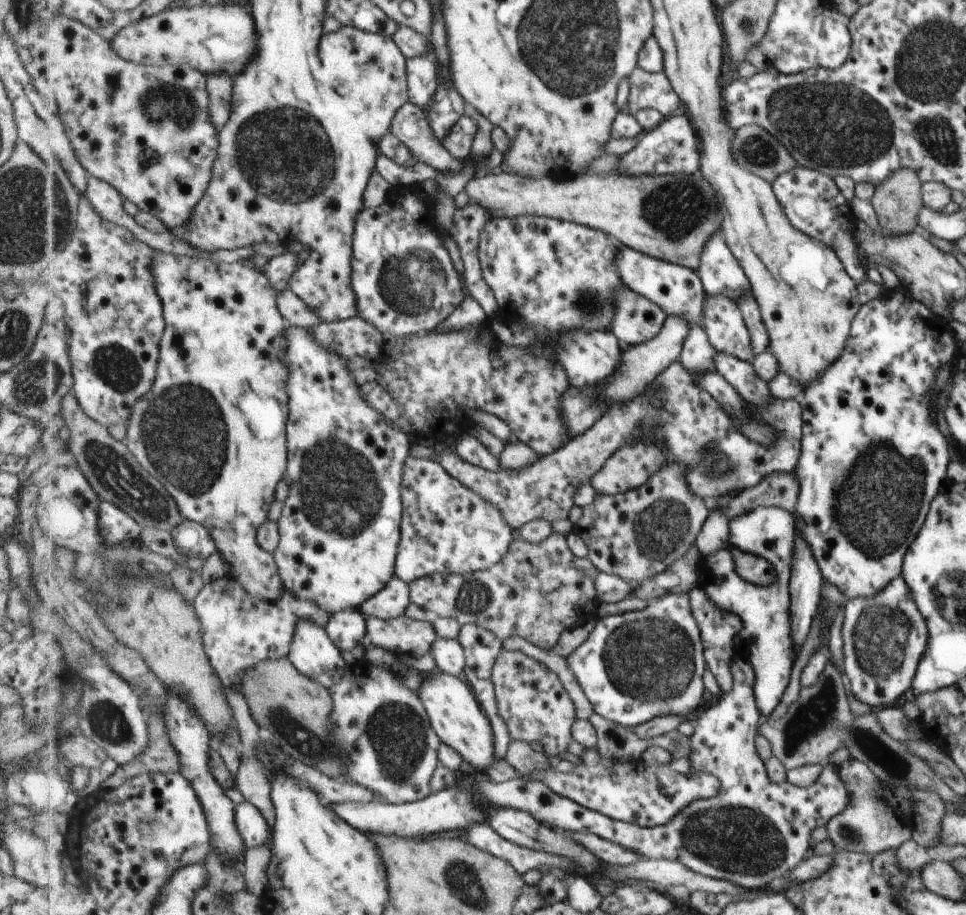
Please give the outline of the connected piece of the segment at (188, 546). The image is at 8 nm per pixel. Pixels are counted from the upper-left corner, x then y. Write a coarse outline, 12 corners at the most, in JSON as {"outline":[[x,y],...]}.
{"outline":[[185,519],[172,531],[179,552],[205,562],[218,552],[209,530]]}

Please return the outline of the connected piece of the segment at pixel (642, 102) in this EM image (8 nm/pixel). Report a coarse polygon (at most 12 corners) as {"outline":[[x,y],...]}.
{"outline":[[637,68],[630,77],[629,113],[681,108],[664,71]]}

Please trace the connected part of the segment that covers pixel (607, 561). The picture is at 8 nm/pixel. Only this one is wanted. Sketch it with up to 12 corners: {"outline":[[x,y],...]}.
{"outline":[[668,464],[598,494],[573,532],[635,588],[696,544],[711,508]]}

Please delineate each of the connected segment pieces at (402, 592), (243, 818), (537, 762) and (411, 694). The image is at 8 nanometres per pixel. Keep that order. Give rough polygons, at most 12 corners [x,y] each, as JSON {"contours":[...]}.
{"contours":[[[394,577],[364,603],[366,616],[390,620],[406,615],[410,584]],[[251,802],[235,806],[235,824],[248,848],[272,840],[265,816]],[[513,740],[506,759],[520,776],[551,768],[531,743]],[[403,674],[331,689],[347,779],[403,805],[432,795],[441,738]]]}

